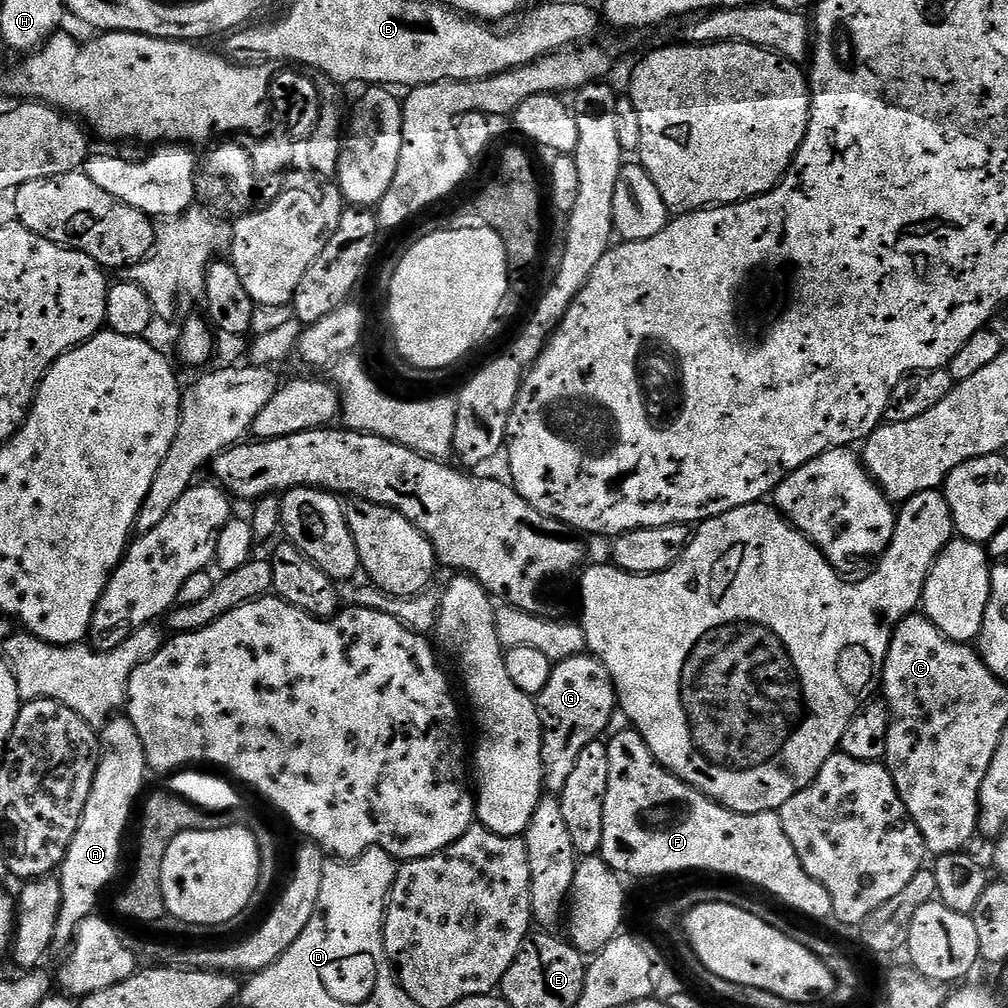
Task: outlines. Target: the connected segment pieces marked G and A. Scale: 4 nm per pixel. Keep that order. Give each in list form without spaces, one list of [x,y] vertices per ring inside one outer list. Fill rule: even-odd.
[[[591,654],[568,656],[553,667],[550,682],[546,682],[546,690],[535,697],[536,709],[540,712],[540,721],[544,731],[544,745],[542,746],[542,762],[544,763],[544,786],[549,793],[559,794],[566,786],[570,774],[574,774],[574,766],[578,758],[590,742],[601,739],[612,720],[612,715],[618,712],[616,688],[612,684],[610,674],[602,661]]]
[[[117,714],[107,720],[99,729],[100,765],[94,778],[94,786],[90,790],[90,798],[86,798],[86,810],[82,814],[82,822],[78,826],[78,834],[74,834],[74,842],[70,842],[70,850],[64,863],[58,869],[58,879],[62,890],[62,910],[58,914],[58,926],[54,930],[53,949],[61,954],[71,949],[76,939],[76,931],[88,916],[97,911],[96,903],[104,892],[104,887],[116,876],[120,868],[120,847],[124,844],[124,831],[128,828],[128,819],[132,816],[132,807],[141,799],[140,791],[144,788],[144,779],[150,776],[146,750],[142,746],[142,738],[138,738],[138,730],[134,730],[134,722],[127,715]]]

